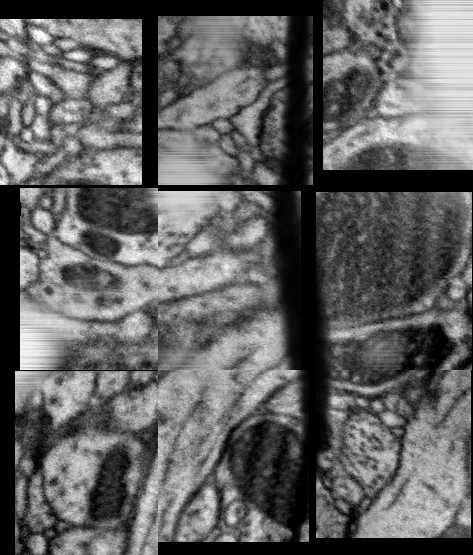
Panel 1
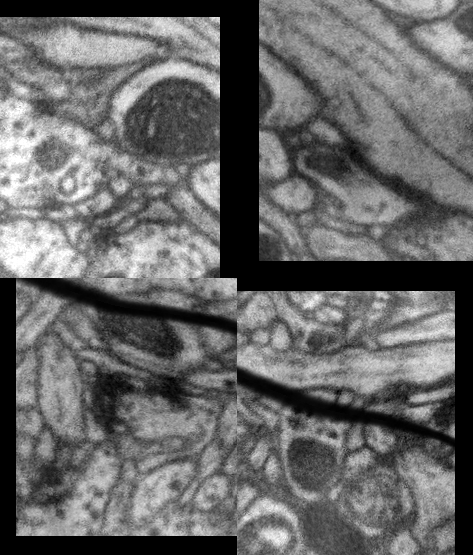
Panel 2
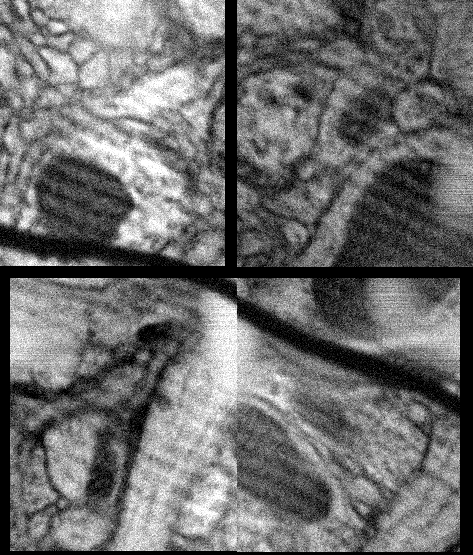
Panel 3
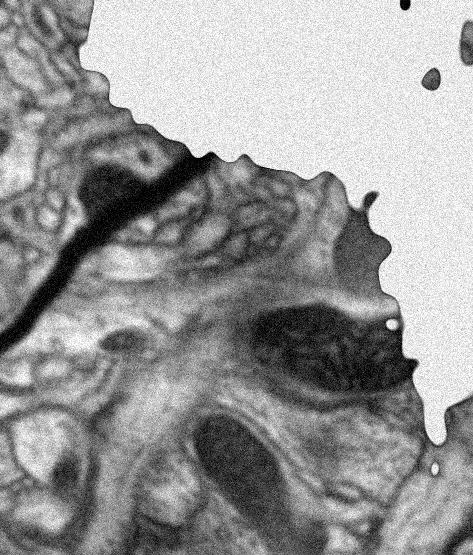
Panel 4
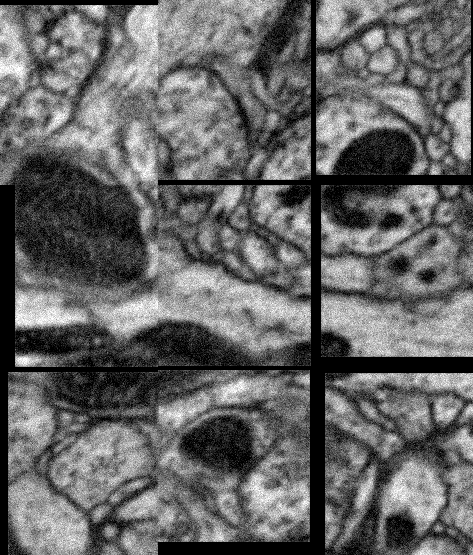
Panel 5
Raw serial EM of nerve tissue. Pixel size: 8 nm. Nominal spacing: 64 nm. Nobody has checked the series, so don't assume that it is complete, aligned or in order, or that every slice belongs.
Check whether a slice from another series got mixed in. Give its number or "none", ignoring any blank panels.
2

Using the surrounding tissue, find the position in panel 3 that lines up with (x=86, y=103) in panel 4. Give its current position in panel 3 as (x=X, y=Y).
(x=50, y=94)

